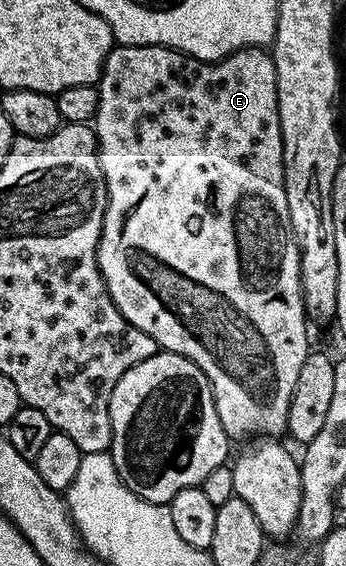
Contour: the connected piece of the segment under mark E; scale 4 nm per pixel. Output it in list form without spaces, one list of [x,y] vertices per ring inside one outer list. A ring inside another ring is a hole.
[[[125,44],[116,46],[105,58],[103,72],[97,81],[99,106],[93,127],[99,143],[101,174],[107,187],[107,205],[103,233],[99,239],[97,262],[99,272],[113,298],[117,310],[137,330],[149,334],[164,352],[176,352],[189,358],[209,378],[217,406],[217,418],[232,441],[242,436],[279,438],[286,433],[289,402],[301,362],[309,351],[307,327],[309,321],[303,310],[303,291],[299,277],[299,251],[289,222],[289,202],[285,198],[283,173],[283,135],[277,102],[275,57],[263,48],[242,48],[224,60],[197,60],[178,48],[162,48],[159,44]]]

